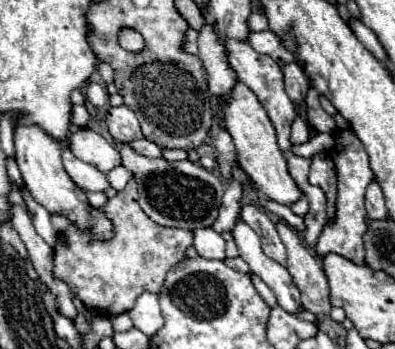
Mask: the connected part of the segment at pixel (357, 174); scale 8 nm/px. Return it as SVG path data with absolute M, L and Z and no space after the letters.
M343 130L341 134L335 134L337 138L337 146L333 150L329 150L327 154L333 158L335 166L337 166L337 188L339 188L339 196L337 196L337 216L333 224L327 224L317 240L317 256L323 260L327 254L339 254L347 260L351 260L353 264L363 264L365 260L365 252L363 252L363 234L365 234L365 190L373 178L373 172L369 168L369 156L365 154L365 148L361 146L359 138L351 132L351 130Z

